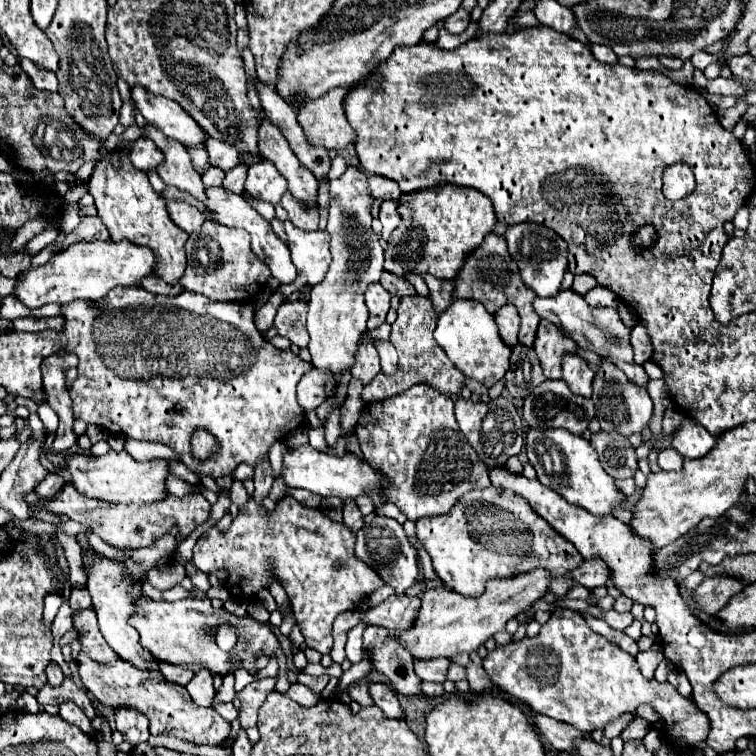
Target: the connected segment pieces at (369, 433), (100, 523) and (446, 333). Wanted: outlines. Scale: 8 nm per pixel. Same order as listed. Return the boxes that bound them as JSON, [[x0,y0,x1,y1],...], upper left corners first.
[[355,383,491,521],[29,485,211,549],[435,299,511,387]]

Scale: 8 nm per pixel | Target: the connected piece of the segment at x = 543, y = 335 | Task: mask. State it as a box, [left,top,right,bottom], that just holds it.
[533,321,577,379]

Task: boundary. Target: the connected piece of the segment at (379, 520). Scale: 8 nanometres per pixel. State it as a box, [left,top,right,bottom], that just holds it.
[355,517,419,595]

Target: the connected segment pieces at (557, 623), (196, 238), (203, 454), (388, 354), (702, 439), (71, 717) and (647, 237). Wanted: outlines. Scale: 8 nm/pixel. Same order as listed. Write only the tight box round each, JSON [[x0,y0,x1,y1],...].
[[483,609,709,747],[179,221,269,303],[191,429,217,459],[373,341,397,375],[671,419,717,459],[59,701,93,733],[633,227,655,247]]

